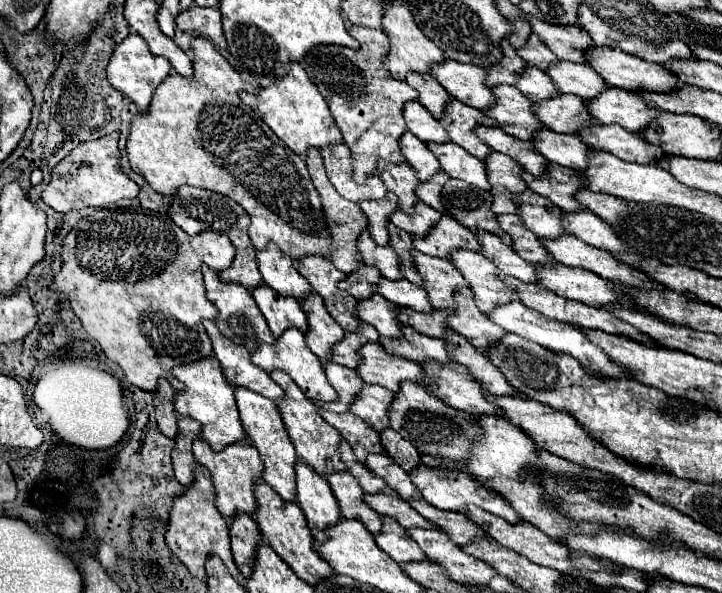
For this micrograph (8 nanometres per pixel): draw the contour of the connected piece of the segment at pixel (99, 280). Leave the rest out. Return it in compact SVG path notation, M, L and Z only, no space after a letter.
M124 202L112 210L98 210L82 218L70 230L62 244L62 270L54 276L52 290L60 290L68 296L84 330L98 340L104 354L124 370L130 384L140 390L154 392L158 380L166 378L174 390L182 390L184 386L172 374L172 368L212 354L212 342L202 326L202 320L216 320L218 314L216 306L212 306L204 294L200 268L202 264L208 264L212 270L220 272L232 264L232 258L234 246L228 236L218 232L190 236L176 226L168 214L128 206Z

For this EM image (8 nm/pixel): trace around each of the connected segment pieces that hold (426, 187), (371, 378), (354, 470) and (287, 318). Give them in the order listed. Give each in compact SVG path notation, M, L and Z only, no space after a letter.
M438 172L430 182L422 182L420 188L416 190L418 198L420 198L424 204L428 204L428 206L440 210L442 214L448 214L448 210L444 210L444 204L440 202L440 192L442 192L442 188L444 188L444 184L446 184L448 178L450 178L448 174Z
M380 342L366 344L360 354L362 364L358 366L358 372L366 384L378 384L392 392L398 392L404 380L426 380L424 368L420 364L386 352Z
M346 442L340 444L340 454L342 454L342 460L344 460L346 468L350 470L352 476L358 478L358 482L360 482L360 486L364 488L366 494L378 494L378 492L382 492L382 490L388 486L382 478L378 478L376 474L372 474L364 464L356 462L356 458L354 458L354 454L352 454L352 448L350 448Z
M260 284L252 290L252 296L262 310L274 338L280 338L288 328L298 328L300 332L308 332L308 320L300 306L300 302L292 296L280 296L268 286Z

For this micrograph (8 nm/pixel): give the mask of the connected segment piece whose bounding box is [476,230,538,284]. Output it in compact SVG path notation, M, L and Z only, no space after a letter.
M484 230L476 232L478 240L480 240L480 254L484 254L488 260L492 260L504 274L514 276L522 282L532 282L538 284L538 266L534 266L532 262L524 262L524 258L520 258L510 246L506 246L500 238L496 238L496 234L488 234Z

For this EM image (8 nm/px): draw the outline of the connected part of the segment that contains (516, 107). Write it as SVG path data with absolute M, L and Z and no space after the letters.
M500 84L494 90L496 96L496 104L486 110L486 114L490 118L496 120L496 124L520 138L520 140L534 140L534 134L544 128L544 124L536 118L536 112L532 108L532 100L526 98L524 94L520 94L520 90L516 90L516 86L508 86L508 84Z

